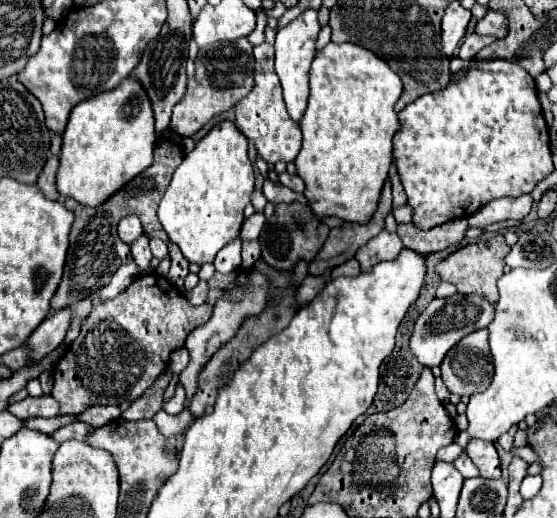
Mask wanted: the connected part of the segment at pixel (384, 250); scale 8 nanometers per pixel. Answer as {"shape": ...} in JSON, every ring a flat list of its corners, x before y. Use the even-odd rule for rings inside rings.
{"shape":[[386,228,374,236,366,246,356,252,356,260,360,262,362,270,370,270,374,264,382,260,394,260,402,250,402,240,396,232,388,232]]}

